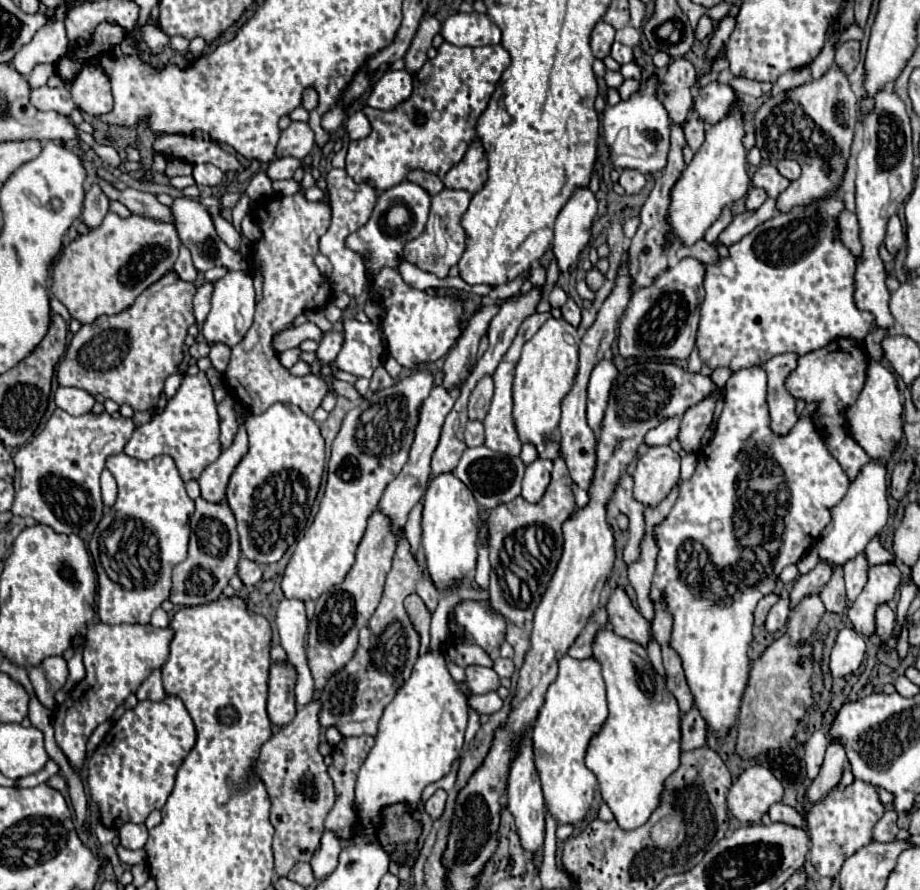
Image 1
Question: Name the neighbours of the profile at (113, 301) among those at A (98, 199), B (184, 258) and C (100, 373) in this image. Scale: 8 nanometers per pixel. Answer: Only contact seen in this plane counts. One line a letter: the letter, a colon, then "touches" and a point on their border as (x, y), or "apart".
A: touches (101, 223)
B: touches (176, 258)
C: touches (131, 305)

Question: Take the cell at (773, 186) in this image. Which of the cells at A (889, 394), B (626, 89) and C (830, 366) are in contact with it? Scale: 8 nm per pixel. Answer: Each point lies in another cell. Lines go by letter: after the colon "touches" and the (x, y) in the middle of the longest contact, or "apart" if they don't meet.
A: apart
B: apart
C: apart

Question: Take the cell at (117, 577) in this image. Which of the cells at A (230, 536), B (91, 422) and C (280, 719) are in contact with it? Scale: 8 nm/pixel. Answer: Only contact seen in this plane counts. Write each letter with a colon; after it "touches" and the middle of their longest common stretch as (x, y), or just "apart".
A: touches (187, 550)
B: touches (111, 455)
C: apart

